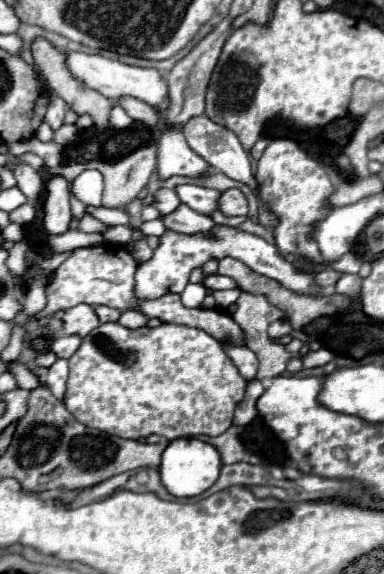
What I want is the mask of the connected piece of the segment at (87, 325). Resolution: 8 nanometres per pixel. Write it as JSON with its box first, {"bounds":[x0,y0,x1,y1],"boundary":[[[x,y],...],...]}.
{"bounds":[55,304,101,336],"boundary":[[[79,304],[75,308],[69,308],[69,310],[61,310],[57,312],[55,316],[59,316],[65,324],[63,332],[69,336],[69,334],[77,334],[77,336],[87,336],[91,330],[95,330],[101,322],[95,314],[95,308],[89,306],[89,304]]]}

